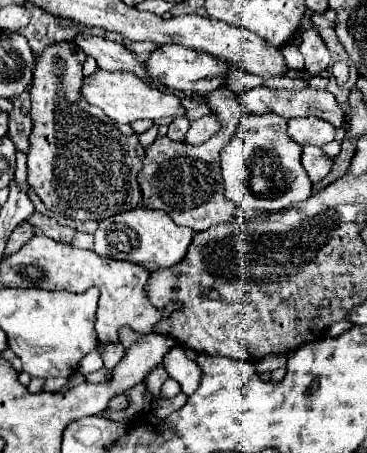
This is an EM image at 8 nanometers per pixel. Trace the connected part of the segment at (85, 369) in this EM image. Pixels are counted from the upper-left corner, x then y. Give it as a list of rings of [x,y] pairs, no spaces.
[[[94,350],[87,354],[79,363],[77,372],[83,376],[95,372],[104,367],[103,360],[98,350]]]

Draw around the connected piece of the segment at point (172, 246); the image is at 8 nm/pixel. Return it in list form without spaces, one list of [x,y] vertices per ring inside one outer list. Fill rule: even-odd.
[[[136,208],[128,210],[122,214],[116,214],[110,220],[102,220],[98,224],[98,230],[94,234],[94,252],[100,256],[110,256],[116,260],[126,260],[126,262],[138,262],[142,266],[150,268],[170,268],[178,264],[190,242],[192,242],[192,230],[182,228],[170,220],[164,212],[158,210],[146,210],[146,208]]]

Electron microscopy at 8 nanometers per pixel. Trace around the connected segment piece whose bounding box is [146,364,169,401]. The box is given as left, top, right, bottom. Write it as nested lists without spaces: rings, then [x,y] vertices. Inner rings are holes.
[[[161,364],[160,366],[157,366],[152,372],[147,376],[147,388],[152,392],[152,395],[154,396],[154,399],[160,400],[162,399],[162,396],[160,395],[160,387],[163,384],[163,382],[168,378],[168,374],[163,366]]]

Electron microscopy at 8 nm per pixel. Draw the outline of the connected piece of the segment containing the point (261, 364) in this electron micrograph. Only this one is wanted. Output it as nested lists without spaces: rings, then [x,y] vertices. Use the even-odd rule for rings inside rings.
[[[280,354],[278,356],[276,355],[266,356],[256,363],[256,369],[259,374],[262,374],[264,372],[272,372],[274,369],[285,367],[288,357],[289,356],[286,354]]]

